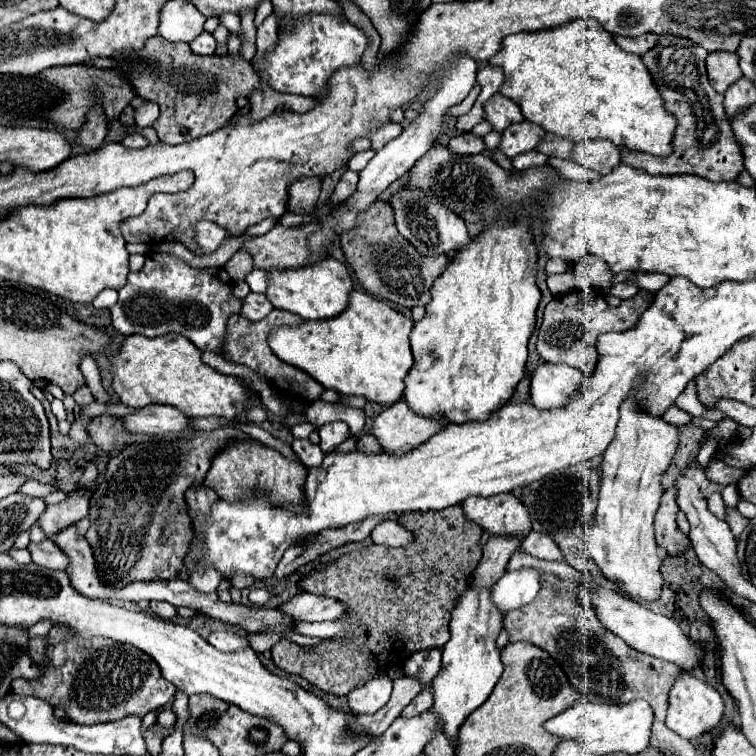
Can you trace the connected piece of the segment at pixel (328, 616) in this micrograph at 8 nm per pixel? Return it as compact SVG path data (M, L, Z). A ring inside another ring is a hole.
M302 592L294 596L290 602L286 602L282 608L288 616L300 622L322 622L322 620L340 620L342 616L348 616L348 606L340 600L328 598L328 596L316 596Z

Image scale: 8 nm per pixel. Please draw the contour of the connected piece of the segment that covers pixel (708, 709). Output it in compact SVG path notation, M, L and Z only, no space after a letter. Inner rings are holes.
M682 672L680 680L676 680L676 686L672 686L672 692L670 692L670 708L666 716L666 726L672 728L682 738L694 740L700 734L714 730L722 722L722 718L724 718L722 696L710 684L690 676L688 672Z

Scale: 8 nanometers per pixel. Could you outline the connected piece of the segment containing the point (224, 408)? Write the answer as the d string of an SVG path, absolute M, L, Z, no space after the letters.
M142 334L128 336L112 360L112 378L112 388L122 404L132 408L170 404L184 410L190 418L224 416L232 420L248 408L252 396L240 378L224 376L204 364L202 350L194 348L194 344L180 334L158 338L146 338Z

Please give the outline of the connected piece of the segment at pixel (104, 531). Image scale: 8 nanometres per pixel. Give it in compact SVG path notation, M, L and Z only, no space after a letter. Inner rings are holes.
M218 428L212 432L196 430L196 436L192 436L192 440L184 440L184 436L156 436L152 440L134 442L126 446L120 454L110 458L100 484L90 498L90 530L86 534L98 562L98 572L108 586L120 588L136 580L188 578L182 560L192 542L192 522L186 514L184 494L188 488L200 484L206 478L212 458L236 440L252 438L238 428Z

